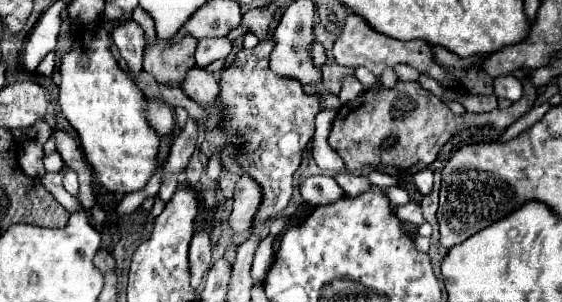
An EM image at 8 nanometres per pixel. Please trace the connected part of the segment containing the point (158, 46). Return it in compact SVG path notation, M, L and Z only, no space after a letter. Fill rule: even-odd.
M189 34L179 42L155 38L155 42L147 42L145 46L143 70L153 74L157 82L177 84L185 76L185 70L193 68L195 64L195 46L197 40L193 40Z

